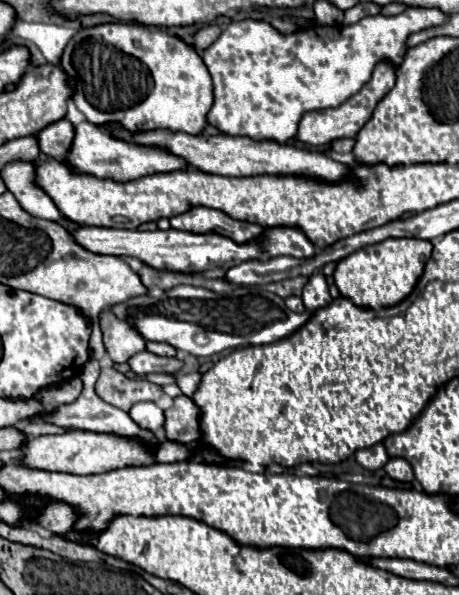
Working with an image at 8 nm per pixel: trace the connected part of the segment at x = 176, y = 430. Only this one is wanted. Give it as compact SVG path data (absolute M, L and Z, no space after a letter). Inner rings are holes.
M180 395L174 399L174 405L164 411L164 431L166 439L178 441L178 443L192 443L200 439L198 431L198 419L200 409L196 409L194 401L186 395Z

